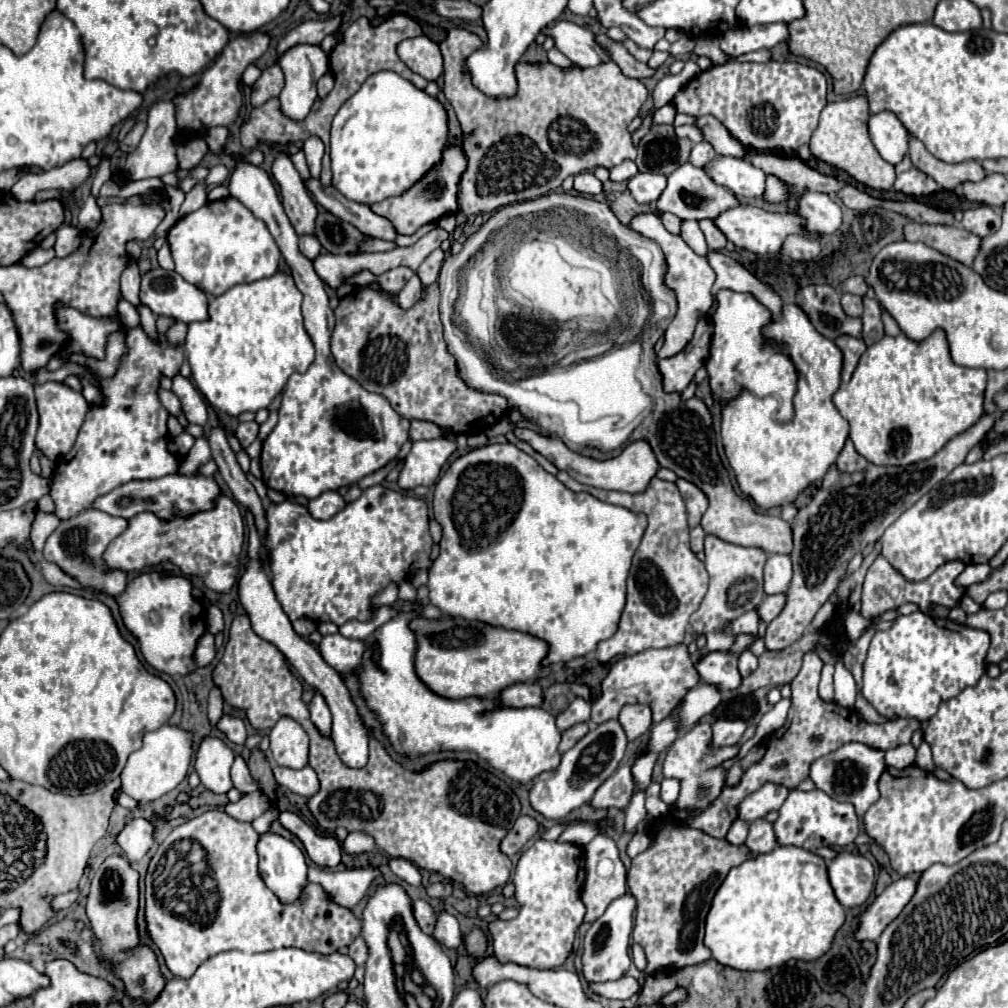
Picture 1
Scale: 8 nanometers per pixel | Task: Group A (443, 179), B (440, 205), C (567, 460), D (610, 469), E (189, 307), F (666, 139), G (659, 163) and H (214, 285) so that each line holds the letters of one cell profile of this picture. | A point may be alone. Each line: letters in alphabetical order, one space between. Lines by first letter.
A B
C D
E
F G
H

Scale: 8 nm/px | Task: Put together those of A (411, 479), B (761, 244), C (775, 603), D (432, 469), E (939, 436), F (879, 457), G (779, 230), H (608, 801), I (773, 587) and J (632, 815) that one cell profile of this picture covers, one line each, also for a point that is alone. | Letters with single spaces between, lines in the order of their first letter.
A D
B G
C
E F
H
I
J

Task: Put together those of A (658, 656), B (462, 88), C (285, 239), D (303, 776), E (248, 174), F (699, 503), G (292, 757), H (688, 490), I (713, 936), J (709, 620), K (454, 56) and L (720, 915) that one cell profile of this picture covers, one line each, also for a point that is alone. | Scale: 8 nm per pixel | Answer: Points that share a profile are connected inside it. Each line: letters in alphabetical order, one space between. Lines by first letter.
A
B K
C E
D
F H
G
I L
J

